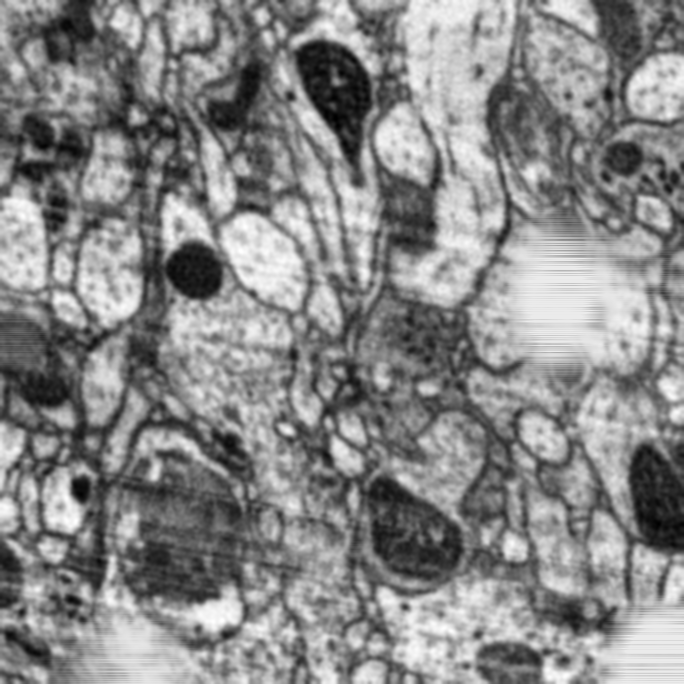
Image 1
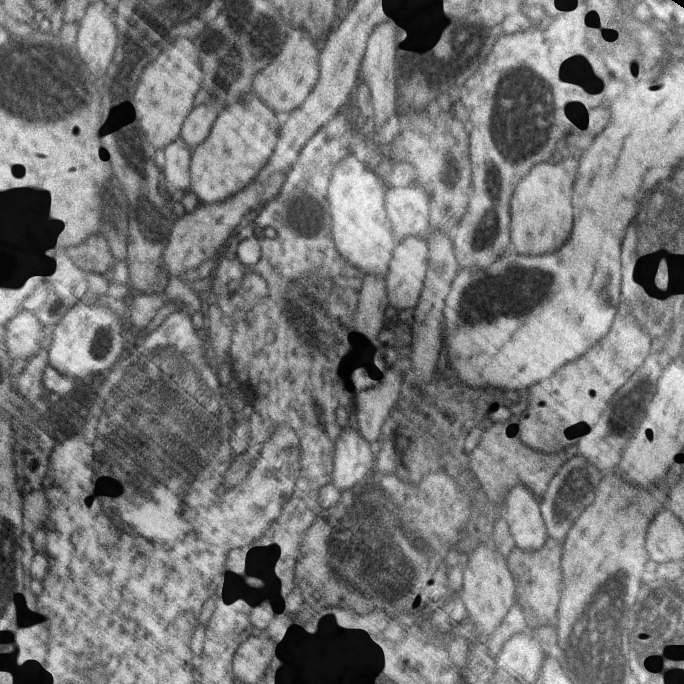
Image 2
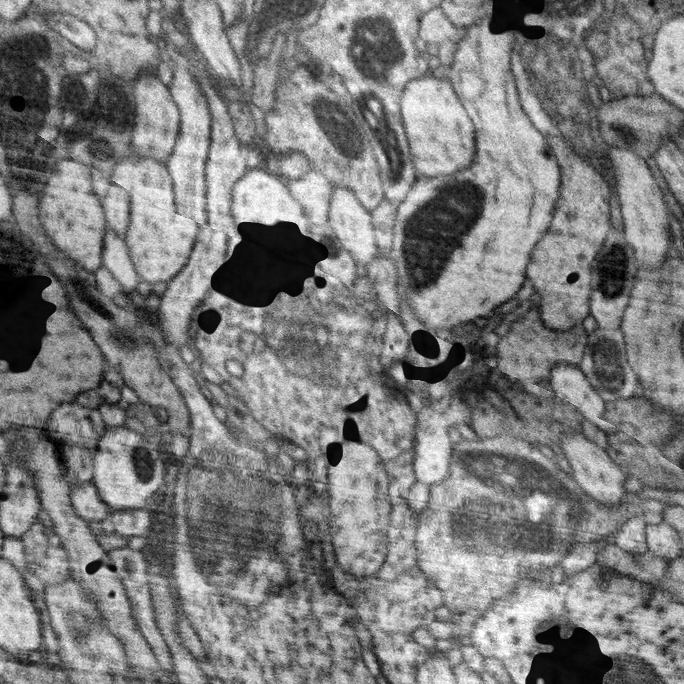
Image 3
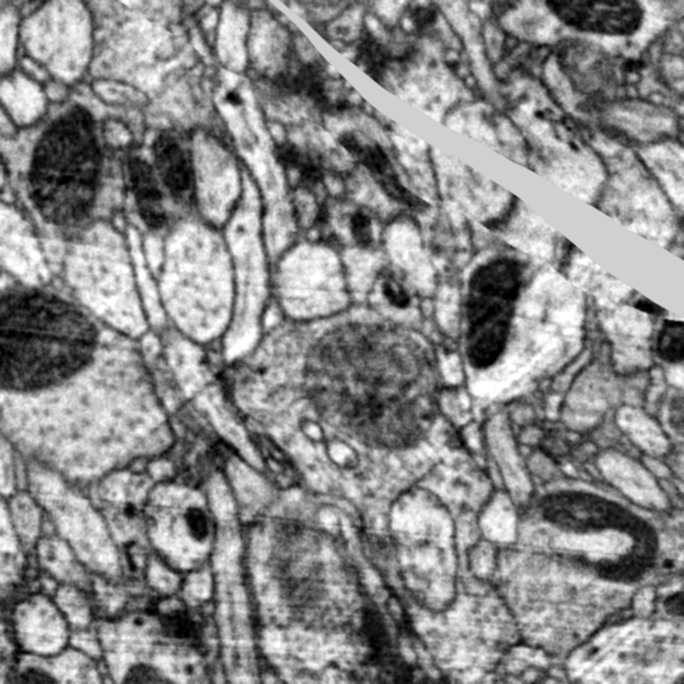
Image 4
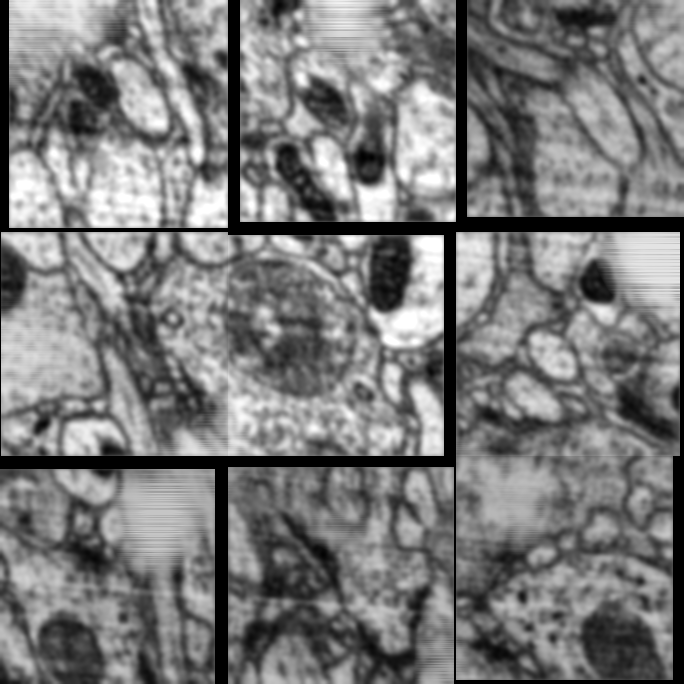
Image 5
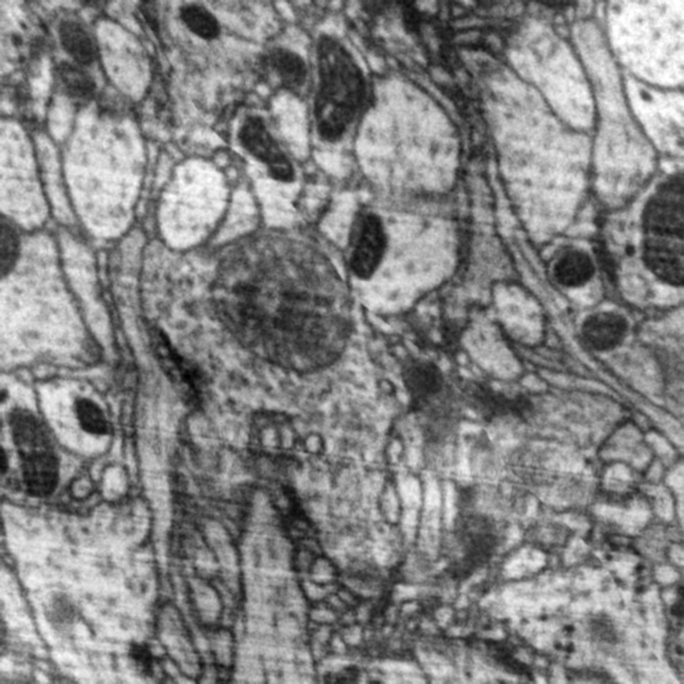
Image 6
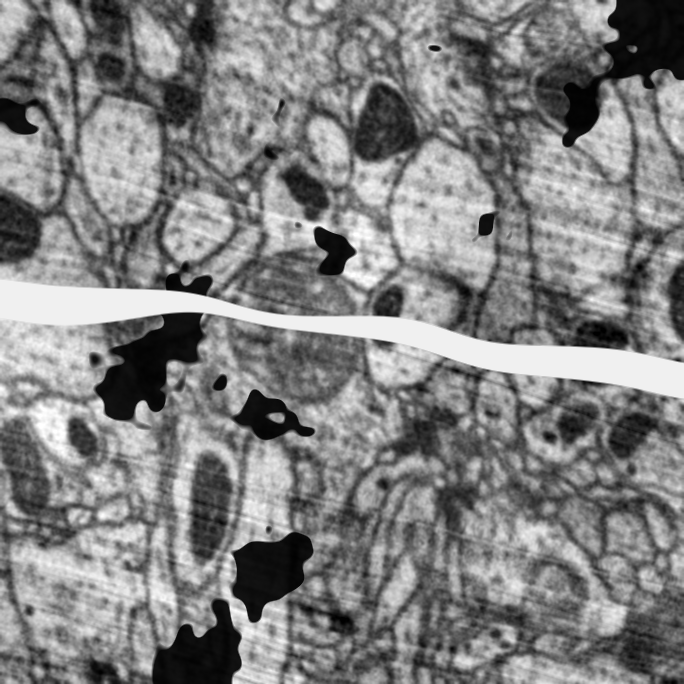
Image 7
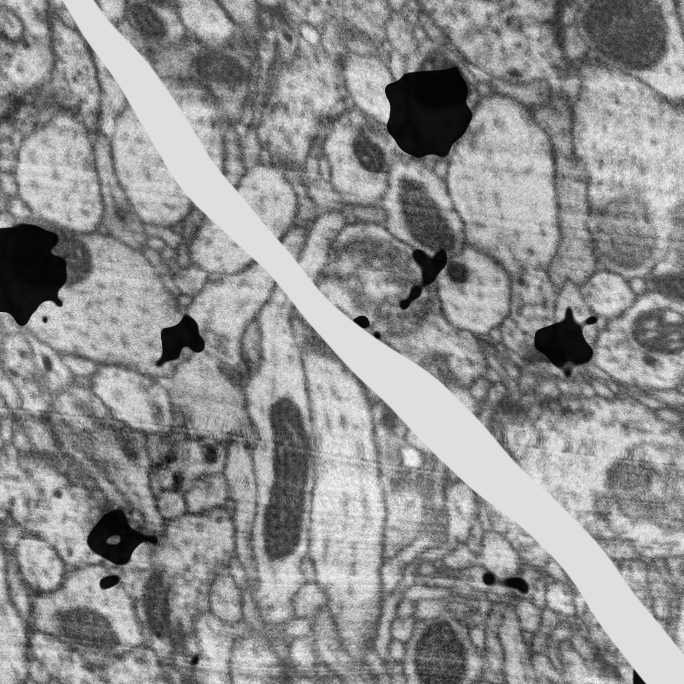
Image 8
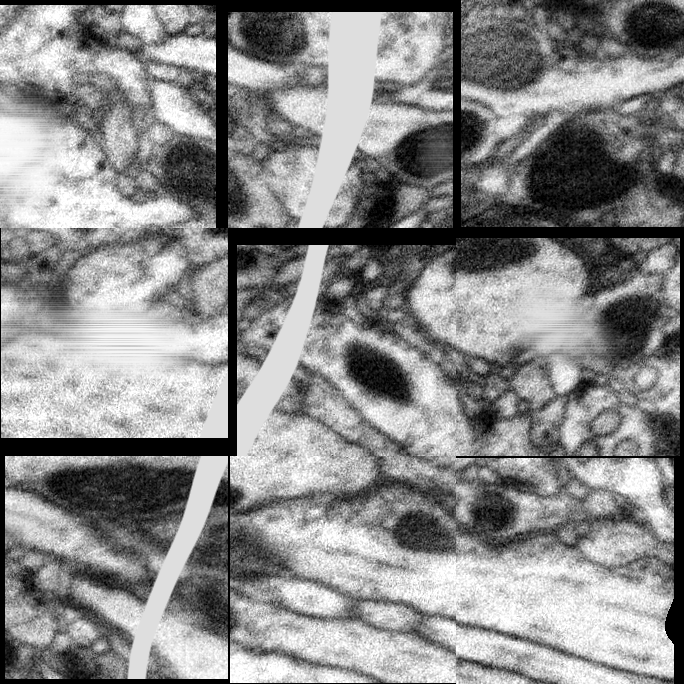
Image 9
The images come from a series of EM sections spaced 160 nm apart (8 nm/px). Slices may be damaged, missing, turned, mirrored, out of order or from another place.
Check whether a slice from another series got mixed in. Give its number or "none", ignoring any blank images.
9

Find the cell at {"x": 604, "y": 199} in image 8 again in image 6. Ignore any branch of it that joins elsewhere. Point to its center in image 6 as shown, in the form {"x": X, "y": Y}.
{"x": 547, "y": 169}

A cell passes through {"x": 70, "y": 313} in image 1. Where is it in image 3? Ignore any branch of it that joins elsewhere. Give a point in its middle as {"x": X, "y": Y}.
{"x": 116, "y": 259}

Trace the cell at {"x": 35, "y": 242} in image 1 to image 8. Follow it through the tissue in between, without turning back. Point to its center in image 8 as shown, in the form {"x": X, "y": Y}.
{"x": 55, "y": 169}

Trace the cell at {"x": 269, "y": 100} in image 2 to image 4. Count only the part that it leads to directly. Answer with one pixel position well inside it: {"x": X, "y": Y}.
{"x": 217, "y": 175}

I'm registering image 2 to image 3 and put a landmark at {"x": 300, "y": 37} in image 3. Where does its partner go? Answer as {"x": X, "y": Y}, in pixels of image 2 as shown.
{"x": 464, "y": 66}

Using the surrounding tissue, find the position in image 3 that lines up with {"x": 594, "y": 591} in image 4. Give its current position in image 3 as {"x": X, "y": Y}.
{"x": 524, "y": 562}

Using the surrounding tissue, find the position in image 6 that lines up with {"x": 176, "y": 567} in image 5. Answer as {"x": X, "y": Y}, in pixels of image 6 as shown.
{"x": 168, "y": 532}

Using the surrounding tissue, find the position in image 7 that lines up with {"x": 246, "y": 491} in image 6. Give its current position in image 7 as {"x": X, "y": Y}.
{"x": 236, "y": 531}

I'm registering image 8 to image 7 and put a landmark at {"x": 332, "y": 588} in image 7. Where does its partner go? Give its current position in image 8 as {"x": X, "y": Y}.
{"x": 422, "y": 541}

